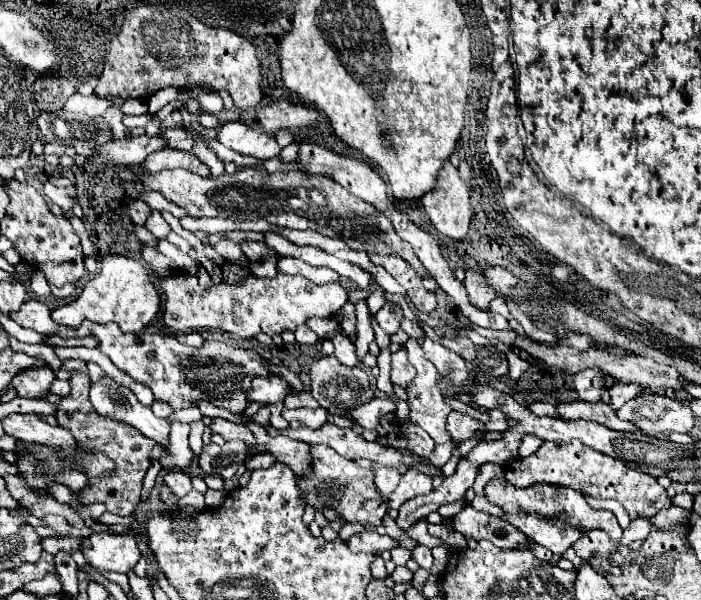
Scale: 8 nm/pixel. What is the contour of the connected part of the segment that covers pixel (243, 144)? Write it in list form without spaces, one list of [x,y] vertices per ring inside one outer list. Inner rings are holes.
[[[242,122],[222,124],[222,128],[218,130],[218,140],[224,146],[228,146],[228,148],[240,152],[240,154],[254,156],[254,158],[260,158],[260,160],[274,158],[282,150],[274,136],[264,134],[260,130],[254,130],[246,124],[242,124]]]

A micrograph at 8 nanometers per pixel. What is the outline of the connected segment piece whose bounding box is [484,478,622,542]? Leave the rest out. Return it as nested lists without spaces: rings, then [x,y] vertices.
[[[492,478],[492,480],[486,484],[484,494],[486,494],[486,498],[488,498],[492,504],[500,506],[504,512],[518,512],[518,510],[522,510],[522,512],[528,512],[528,514],[538,512],[538,514],[544,516],[544,518],[562,516],[562,518],[568,518],[572,524],[580,526],[582,532],[600,528],[600,530],[604,530],[604,532],[606,532],[612,540],[616,540],[616,542],[622,538],[622,528],[620,528],[616,516],[614,516],[612,512],[608,512],[608,510],[594,510],[594,508],[590,508],[588,502],[586,502],[586,498],[584,498],[580,492],[572,490],[572,488],[554,484],[532,484],[532,486],[528,486],[528,488],[516,488],[514,484],[510,484],[510,482],[504,480],[504,478]]]

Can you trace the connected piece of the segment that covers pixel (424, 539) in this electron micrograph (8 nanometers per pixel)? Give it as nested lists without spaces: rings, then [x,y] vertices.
[[[420,520],[420,522],[418,522],[418,524],[414,524],[414,528],[410,528],[406,534],[408,534],[412,540],[416,540],[416,542],[420,542],[420,544],[428,546],[428,548],[434,548],[434,546],[446,546],[442,540],[438,540],[438,538],[434,538],[434,536],[430,536],[426,526],[428,526],[428,522],[426,522],[426,520]]]

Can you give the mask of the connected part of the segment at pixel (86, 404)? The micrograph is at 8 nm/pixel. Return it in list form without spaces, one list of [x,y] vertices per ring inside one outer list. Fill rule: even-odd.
[[[74,372],[70,378],[70,386],[72,386],[70,396],[62,398],[62,402],[56,404],[58,406],[56,418],[60,426],[68,428],[76,440],[82,440],[82,444],[86,444],[86,448],[94,448],[96,452],[106,452],[116,462],[116,468],[118,468],[118,472],[114,472],[114,476],[106,476],[106,480],[90,480],[90,488],[86,488],[86,492],[78,492],[78,496],[82,498],[84,504],[102,502],[106,504],[108,512],[118,516],[130,516],[140,502],[142,480],[150,466],[148,454],[154,448],[154,440],[146,438],[142,432],[138,432],[136,428],[120,420],[100,416],[90,404],[90,398],[88,398],[90,380],[84,372]]]

